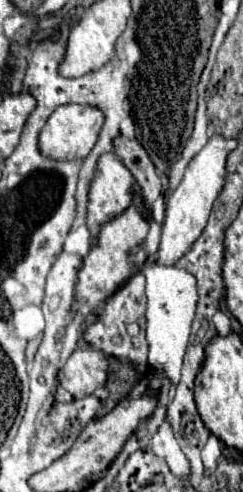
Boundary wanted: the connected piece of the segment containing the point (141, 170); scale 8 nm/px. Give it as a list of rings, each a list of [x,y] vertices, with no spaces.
[[[116,135],[112,139],[112,145],[114,145],[114,151],[120,155],[122,163],[130,169],[130,173],[134,175],[134,179],[142,187],[146,207],[150,211],[152,203],[162,193],[162,183],[154,171],[154,165],[150,161],[146,149],[136,139],[128,139],[124,135]]]

